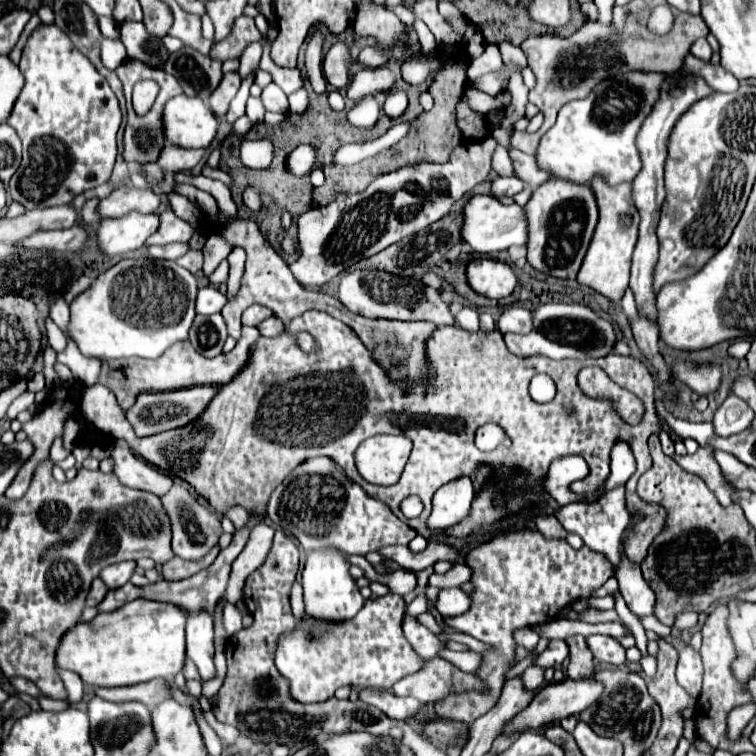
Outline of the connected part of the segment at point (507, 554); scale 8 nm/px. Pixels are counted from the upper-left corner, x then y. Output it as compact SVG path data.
M536 529L502 531L490 541L470 549L464 557L464 563L472 569L472 605L466 613L456 617L442 617L442 621L446 627L456 629L460 633L468 633L484 645L492 647L492 651L482 653L482 663L476 671L476 675L486 683L488 691L452 693L434 705L440 717L426 715L418 721L420 735L434 743L440 743L444 751L448 751L450 747L462 749L466 745L470 733L462 731L462 723L458 721L474 723L474 719L482 717L496 705L502 685L506 681L506 673L516 661L514 631L520 627L536 627L542 623L550 623L560 615L562 609L572 605L576 599L590 597L600 585L604 585L614 575L614 567L604 553L596 553L586 545L580 549L572 549L564 539L546 539Z

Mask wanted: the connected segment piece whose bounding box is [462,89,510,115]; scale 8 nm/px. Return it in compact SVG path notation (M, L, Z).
M464 89L462 99L468 101L470 107L483 115L487 115L490 111L496 108L507 109L510 103L502 103L502 91L494 97L478 91L478 89Z

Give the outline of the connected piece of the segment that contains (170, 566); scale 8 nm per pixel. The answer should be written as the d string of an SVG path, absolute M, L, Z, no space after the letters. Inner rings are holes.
M214 547L214 551L210 551L210 555L206 555L200 561L184 561L180 557L174 557L170 563L162 565L164 579L166 581L180 581L180 579L188 579L190 575L196 575L198 571L206 569L216 559L218 551L220 551L220 547Z

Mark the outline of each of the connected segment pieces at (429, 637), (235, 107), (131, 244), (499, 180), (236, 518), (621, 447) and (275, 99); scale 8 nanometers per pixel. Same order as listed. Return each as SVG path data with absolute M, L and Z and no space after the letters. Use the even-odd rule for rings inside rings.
M412 615L404 617L402 623L404 629L404 637L408 639L408 643L412 645L412 649L422 657L422 659L432 659L436 657L438 649L442 647L442 643L438 641L438 637L434 633L430 633L426 627L422 627Z
M252 73L248 79L244 79L244 81L242 81L242 87L240 87L240 91L236 93L236 97L232 99L228 113L226 113L224 117L220 117L220 121L234 123L238 117L242 117L242 115L244 115L244 105L246 105L246 99L248 99L248 89L250 89L250 85L252 85L252 83L254 83L254 73Z
M130 213L126 219L102 219L96 227L96 249L100 255L124 255L144 247L146 239L158 229L158 215Z
M496 177L494 181L492 181L492 187L490 187L490 193L494 195L494 197L512 197L512 195L516 195L518 191L522 191L524 189L524 183L522 183L522 179L516 179L516 177Z
M230 507L230 511L226 513L226 517L234 523L236 531L244 529L244 527L246 527L246 523L248 523L248 511L246 511L246 509L242 509L242 507Z
M616 443L616 447L612 449L612 473L608 477L608 483L606 483L606 491L610 491L612 487L620 485L620 483L626 483L632 473L636 469L636 463L634 463L634 455L630 451L630 447L626 443Z
M270 83L262 95L262 105L266 111L276 111L276 113L286 113L288 111L288 99L286 99L286 93L276 85L276 83Z

